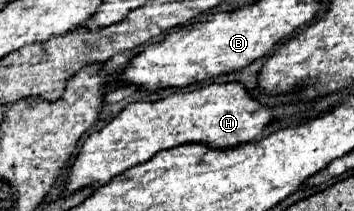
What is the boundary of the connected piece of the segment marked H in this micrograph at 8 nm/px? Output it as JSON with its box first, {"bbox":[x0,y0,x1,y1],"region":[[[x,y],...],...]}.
{"bbox":[66,82,272,192],"region":[[[240,82],[208,84],[196,90],[176,90],[160,102],[136,102],[128,104],[112,122],[102,130],[90,134],[66,178],[66,192],[78,192],[80,188],[100,188],[114,176],[128,168],[148,162],[156,152],[182,146],[182,144],[208,144],[218,150],[238,146],[240,142],[252,142],[258,138],[270,122],[272,108],[260,106]]]}

